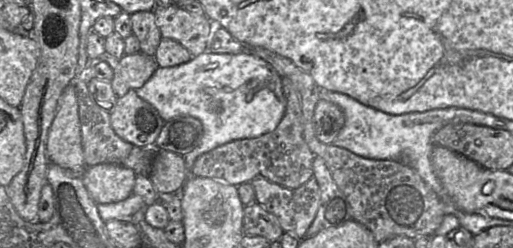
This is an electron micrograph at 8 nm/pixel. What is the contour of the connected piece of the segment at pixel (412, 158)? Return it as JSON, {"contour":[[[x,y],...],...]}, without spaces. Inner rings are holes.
{"contour":[[[320,91],[320,99],[333,102],[345,114],[345,124],[332,143],[333,145],[345,148],[364,158],[401,162],[413,168],[444,202],[447,201],[446,191],[433,171],[431,153],[435,146],[434,134],[446,125],[452,124],[454,117],[461,117],[455,114],[454,107],[389,114],[362,104],[340,92]]]}

